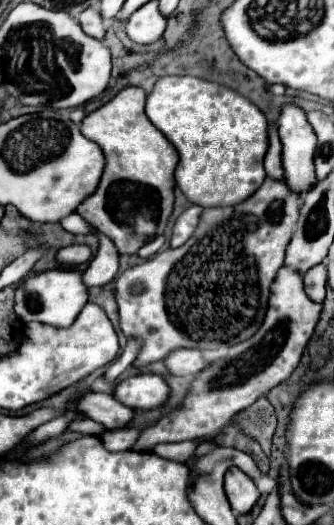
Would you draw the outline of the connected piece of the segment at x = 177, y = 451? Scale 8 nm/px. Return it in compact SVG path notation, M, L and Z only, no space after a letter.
M182 441L182 443L160 443L154 447L154 451L170 461L180 461L186 463L196 449L196 441Z

